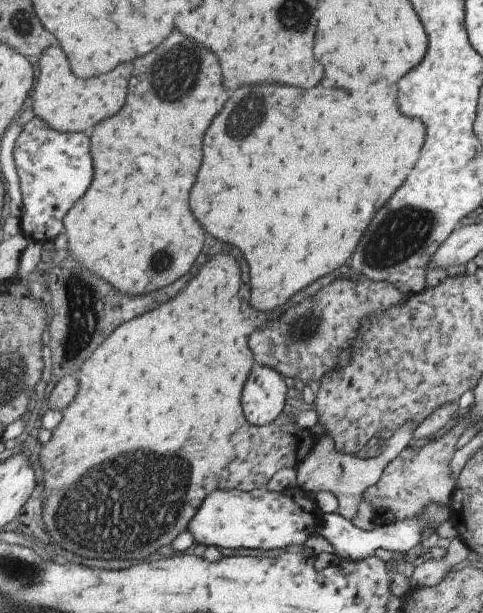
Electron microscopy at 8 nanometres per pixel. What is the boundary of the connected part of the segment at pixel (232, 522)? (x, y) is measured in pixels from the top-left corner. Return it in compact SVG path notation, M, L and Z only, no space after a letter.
M297 484L295 487L281 492L268 491L266 488L252 490L247 492L244 490L233 489L221 490L211 493L202 504L200 511L197 513L192 525L189 527L189 532L197 544L211 546L226 547L232 549L288 549L292 545L303 545L310 539L310 535L314 532L318 533L318 526L323 521L323 511L319 503L314 501L314 495L307 494L305 490L300 489Z

